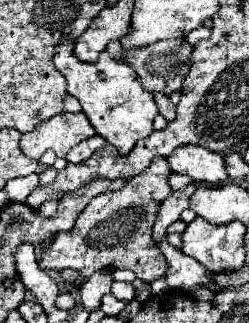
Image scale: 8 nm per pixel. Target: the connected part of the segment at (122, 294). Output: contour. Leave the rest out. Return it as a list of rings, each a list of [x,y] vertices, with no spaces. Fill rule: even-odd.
[[[114,281],[114,283],[112,283],[112,293],[114,293],[118,299],[130,303],[130,301],[134,299],[134,295],[136,295],[136,289],[132,287],[132,283],[120,283],[120,281]]]

